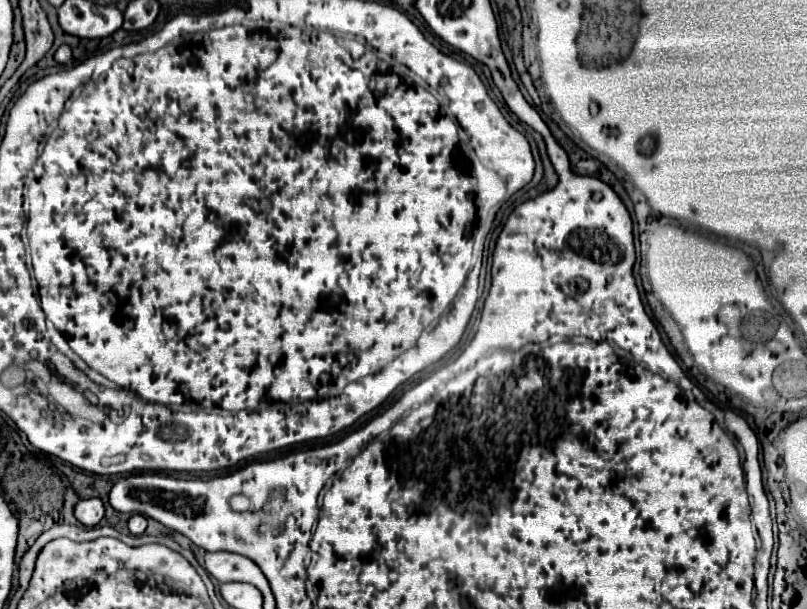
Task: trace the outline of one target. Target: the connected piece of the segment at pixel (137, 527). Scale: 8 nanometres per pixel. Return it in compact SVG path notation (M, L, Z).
M132 514L128 520L128 530L136 536L140 536L146 530L146 518L142 514Z

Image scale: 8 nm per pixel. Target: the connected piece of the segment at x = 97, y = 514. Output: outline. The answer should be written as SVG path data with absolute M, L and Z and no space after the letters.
M100 498L80 500L74 508L74 514L84 526L98 526L100 520L104 518L104 504Z

